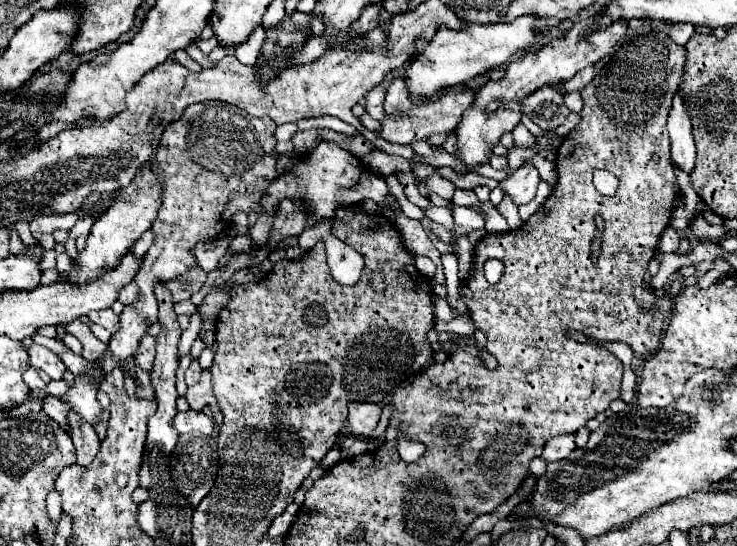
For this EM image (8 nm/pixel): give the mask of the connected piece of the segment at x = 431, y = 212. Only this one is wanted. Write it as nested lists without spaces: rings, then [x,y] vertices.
[[[431,204],[431,206],[427,206],[425,214],[427,214],[427,218],[431,218],[433,222],[445,226],[447,230],[453,230],[453,216],[451,216],[451,210],[449,210],[449,208],[439,208],[439,206],[433,206],[433,204]]]

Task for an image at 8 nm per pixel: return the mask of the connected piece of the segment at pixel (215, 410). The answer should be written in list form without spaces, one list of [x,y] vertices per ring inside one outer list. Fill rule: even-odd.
[[[203,370],[201,372],[201,380],[187,388],[187,402],[191,406],[191,410],[199,410],[199,412],[205,412],[209,414],[211,412],[211,418],[213,422],[221,424],[223,422],[223,416],[221,416],[221,410],[217,406],[217,398],[213,394],[213,384],[211,384],[211,370]]]

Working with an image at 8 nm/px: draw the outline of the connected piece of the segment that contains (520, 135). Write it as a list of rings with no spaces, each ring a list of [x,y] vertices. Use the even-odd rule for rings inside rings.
[[[517,124],[517,126],[515,126],[513,138],[515,138],[515,144],[517,144],[517,146],[523,146],[523,148],[535,144],[535,136],[533,136],[523,124]]]

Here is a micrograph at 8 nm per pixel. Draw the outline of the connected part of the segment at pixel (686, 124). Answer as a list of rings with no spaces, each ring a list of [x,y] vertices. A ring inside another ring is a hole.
[[[679,94],[673,98],[673,108],[667,118],[667,130],[671,138],[671,166],[691,174],[695,166],[695,142],[691,134],[691,120]]]

